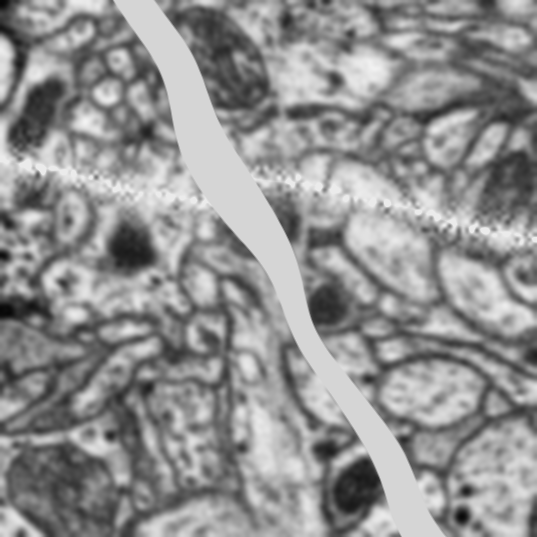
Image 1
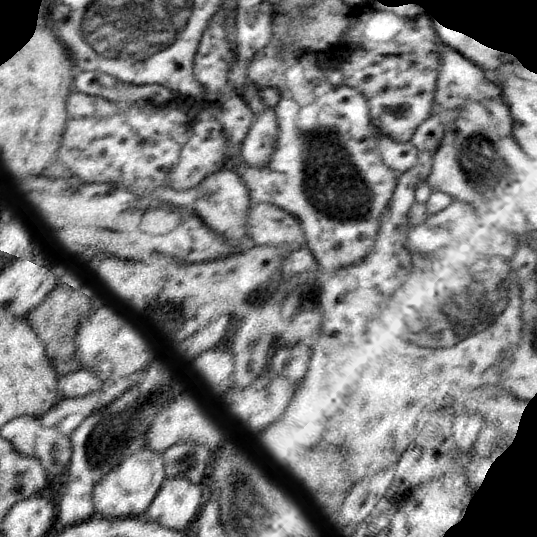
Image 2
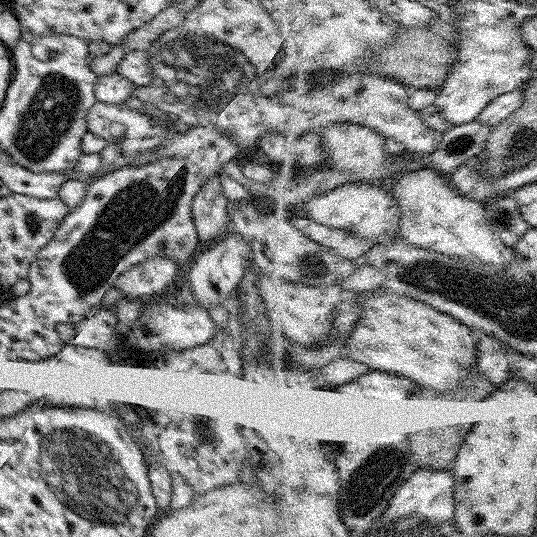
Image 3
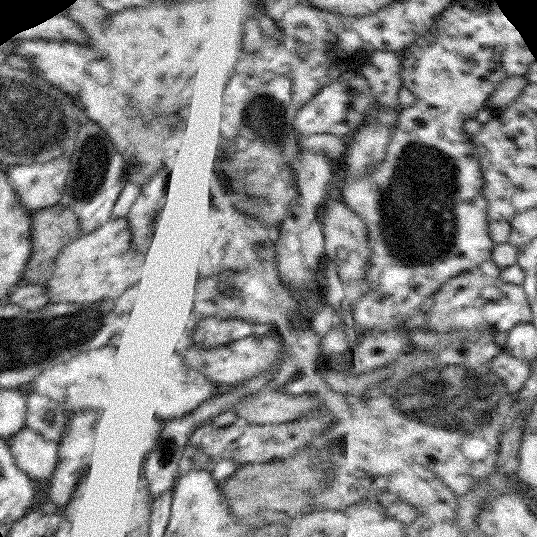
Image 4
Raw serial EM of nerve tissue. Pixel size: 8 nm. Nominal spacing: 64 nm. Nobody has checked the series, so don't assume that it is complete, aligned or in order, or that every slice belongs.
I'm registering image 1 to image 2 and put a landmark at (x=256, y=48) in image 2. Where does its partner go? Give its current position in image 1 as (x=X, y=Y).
(x=48, y=377)

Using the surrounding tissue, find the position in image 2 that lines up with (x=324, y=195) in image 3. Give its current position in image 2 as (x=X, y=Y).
(x=234, y=367)

